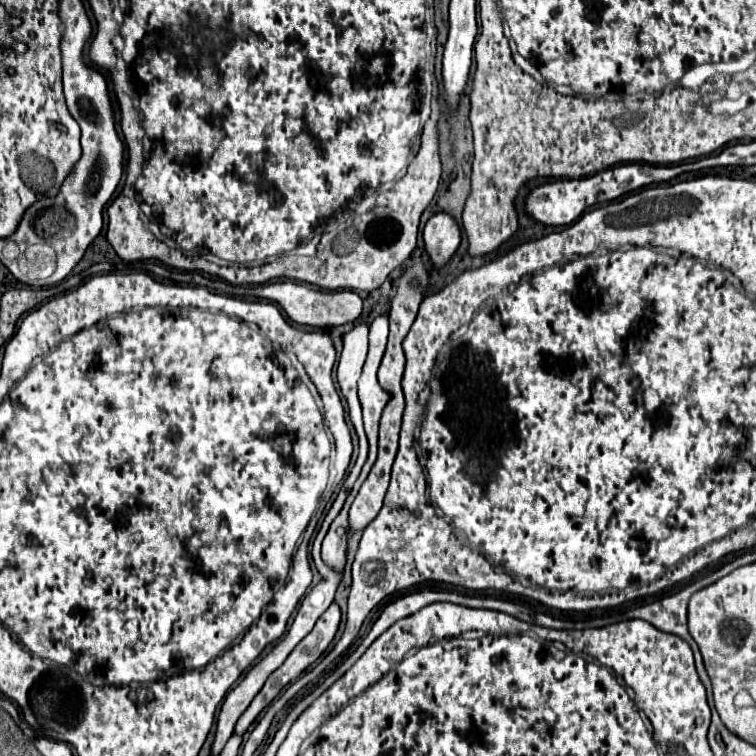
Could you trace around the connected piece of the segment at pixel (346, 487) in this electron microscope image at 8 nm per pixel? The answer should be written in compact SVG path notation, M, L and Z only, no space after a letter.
M361 324L361 326L355 326L349 334L343 336L343 352L341 352L341 358L339 358L339 366L337 366L337 382L339 382L339 388L341 388L341 394L347 402L347 408L349 408L349 418L351 418L351 424L355 426L355 432L357 432L357 438L359 438L359 456L355 460L355 466L351 468L349 476L345 478L343 482L343 490L339 494L339 498L333 502L331 508L335 510L341 510L345 498L347 498L347 492L353 488L353 482L357 480L359 472L361 472L361 466L365 464L367 460L367 436L365 436L365 430L363 430L363 420L361 420L361 406L359 406L359 398L357 398L357 380L361 376L361 368L363 368L363 362L367 358L367 334L369 334L369 326L367 324Z

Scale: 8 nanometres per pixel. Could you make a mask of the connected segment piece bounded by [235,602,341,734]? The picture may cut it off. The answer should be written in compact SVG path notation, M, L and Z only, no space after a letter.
M333 602L331 606L329 606L329 610L323 614L323 618L319 618L319 622L315 624L315 628L311 630L311 634L289 654L289 658L267 678L267 682L265 682L265 686L261 688L261 692L253 698L253 702L249 704L249 708L241 714L241 718L239 718L239 722L237 722L237 726L235 726L235 734L245 734L247 732L247 728L251 726L251 722L263 712L263 708L267 708L271 702L273 702L273 698L287 686L287 684L291 684L293 680L297 680L325 650L327 650L327 646L331 644L331 640L335 638L335 634L337 634L337 628L339 628L339 620L341 620L341 610L339 610L339 606Z

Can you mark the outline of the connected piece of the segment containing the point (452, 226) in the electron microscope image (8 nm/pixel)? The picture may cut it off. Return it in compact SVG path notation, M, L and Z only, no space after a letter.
M441 212L427 222L423 230L423 240L425 240L425 252L431 264L435 268L443 268L459 248L461 230L449 214Z

